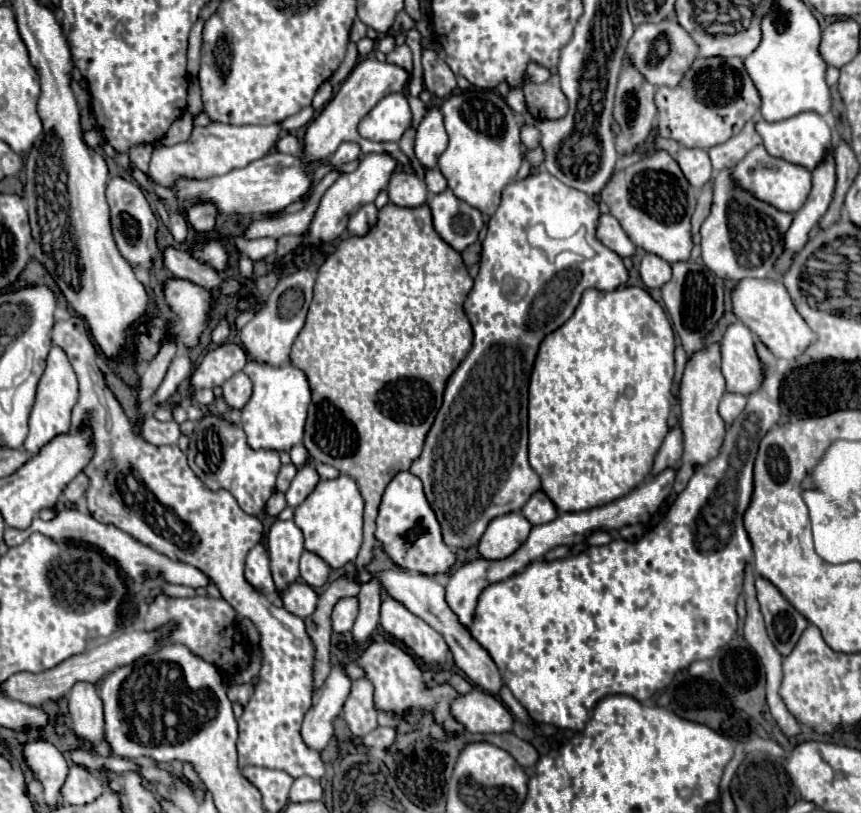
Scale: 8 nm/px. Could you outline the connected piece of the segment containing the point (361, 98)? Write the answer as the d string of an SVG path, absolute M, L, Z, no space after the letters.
M366 57L362 59L354 71L348 75L348 79L342 83L340 91L334 95L334 99L322 109L322 113L308 125L306 137L304 137L304 153L302 157L308 157L308 161L318 161L318 159L326 159L328 155L332 155L340 143L344 141L354 141L362 147L362 153L390 153L398 163L402 165L409 164L409 158L399 149L396 143L374 143L368 141L364 137L360 137L358 133L358 123L360 119L388 93L394 91L404 91L406 83L410 79L410 73L394 63L388 61L378 61L376 57Z

